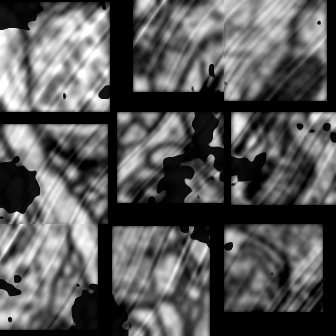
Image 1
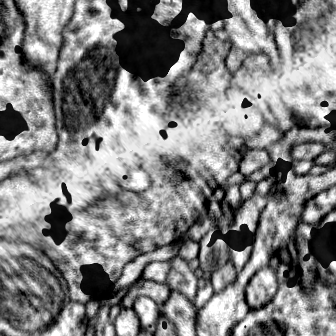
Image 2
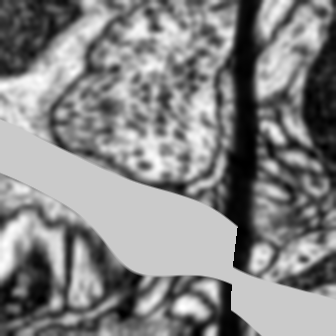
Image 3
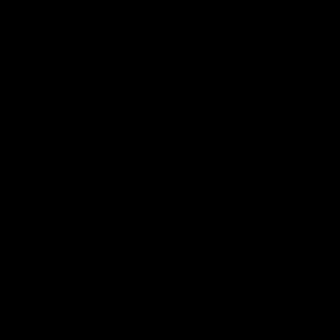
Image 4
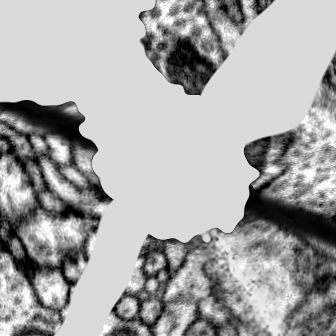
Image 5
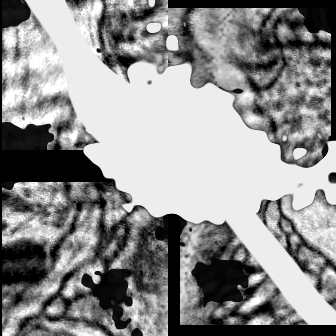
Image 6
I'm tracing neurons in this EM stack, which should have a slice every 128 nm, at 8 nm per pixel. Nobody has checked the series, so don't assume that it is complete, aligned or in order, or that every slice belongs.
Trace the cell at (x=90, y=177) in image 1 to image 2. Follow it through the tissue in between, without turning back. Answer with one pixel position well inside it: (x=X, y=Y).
(x=329, y=157)

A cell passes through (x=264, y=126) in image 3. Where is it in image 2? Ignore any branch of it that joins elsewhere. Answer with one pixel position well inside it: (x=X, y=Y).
(x=297, y=38)

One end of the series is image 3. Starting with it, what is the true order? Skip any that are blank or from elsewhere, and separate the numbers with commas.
3, 5, 2, 1, 6

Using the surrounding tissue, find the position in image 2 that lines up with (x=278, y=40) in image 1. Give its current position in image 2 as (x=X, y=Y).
(x=67, y=39)

